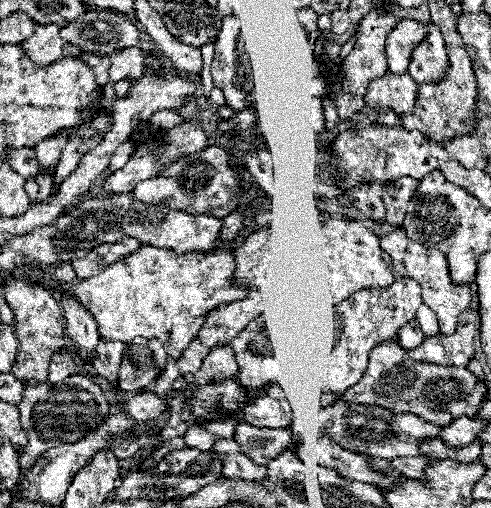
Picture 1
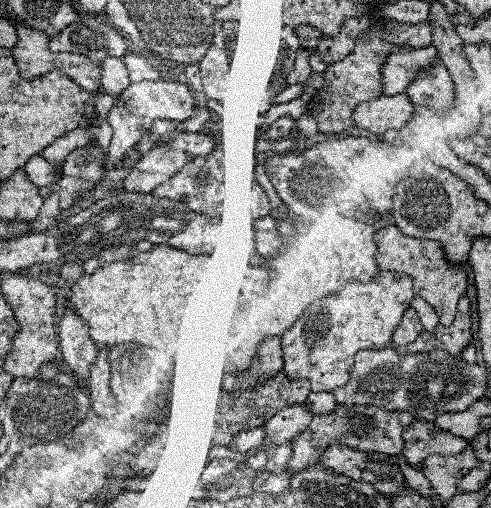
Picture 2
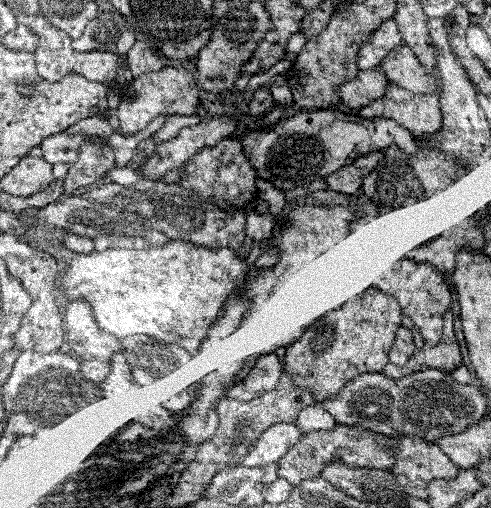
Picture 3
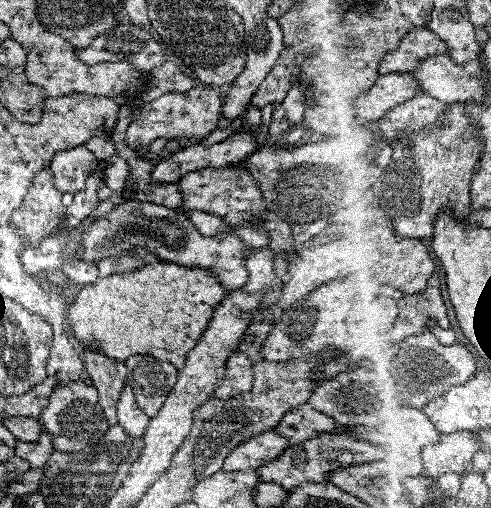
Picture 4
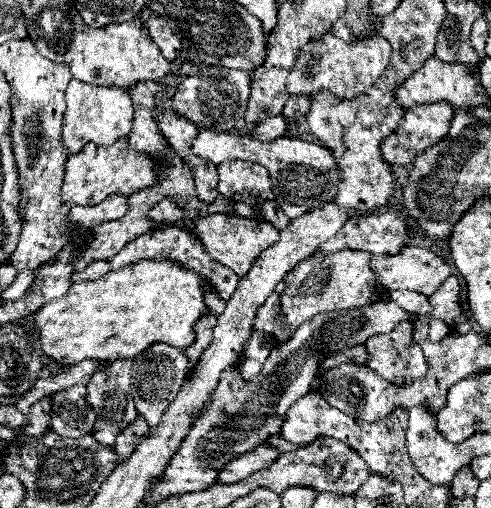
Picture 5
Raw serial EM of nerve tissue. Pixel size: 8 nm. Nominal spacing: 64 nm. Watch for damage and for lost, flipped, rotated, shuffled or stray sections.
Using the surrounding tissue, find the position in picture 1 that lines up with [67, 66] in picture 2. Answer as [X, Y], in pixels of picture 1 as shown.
[80, 60]

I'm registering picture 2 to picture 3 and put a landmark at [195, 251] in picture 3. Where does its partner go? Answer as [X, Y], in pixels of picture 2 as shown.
[178, 256]

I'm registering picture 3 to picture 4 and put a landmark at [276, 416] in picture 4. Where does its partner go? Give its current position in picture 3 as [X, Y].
[290, 415]

